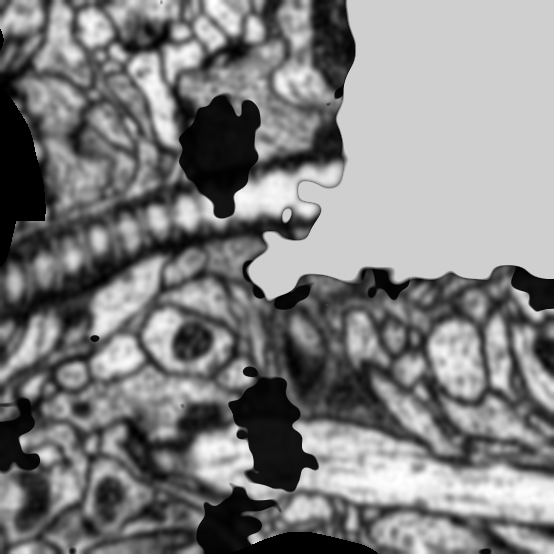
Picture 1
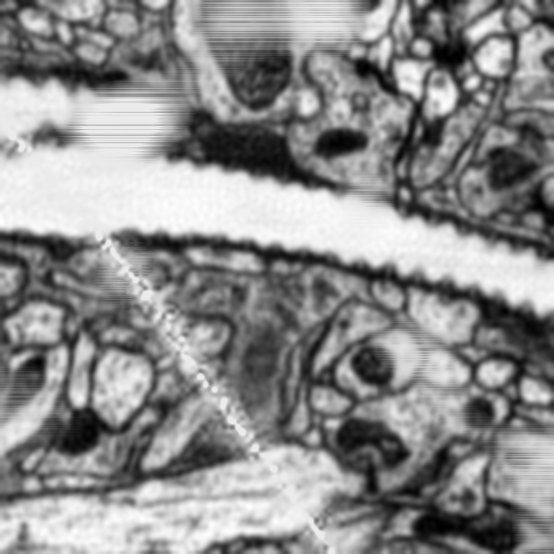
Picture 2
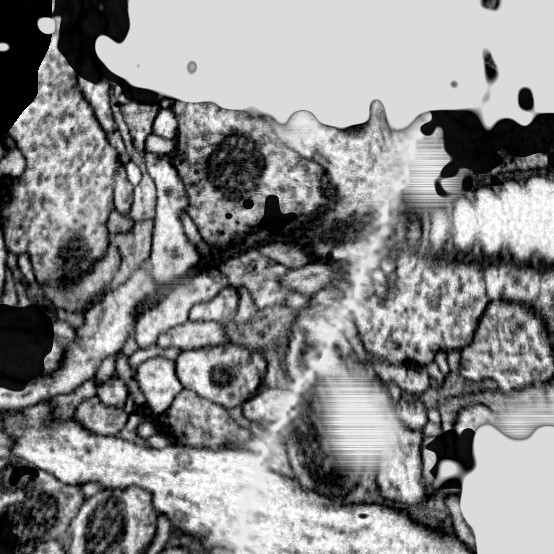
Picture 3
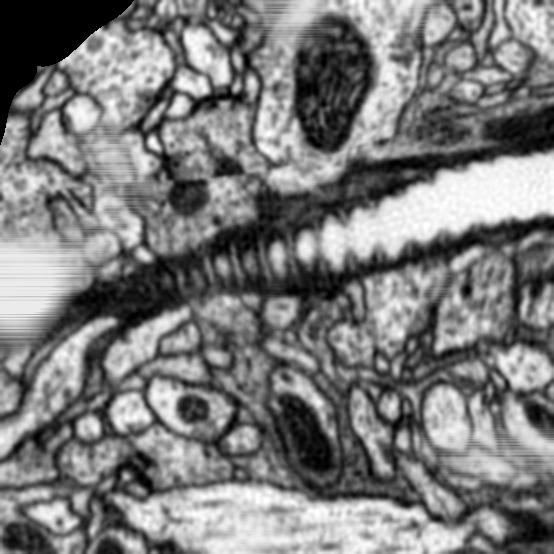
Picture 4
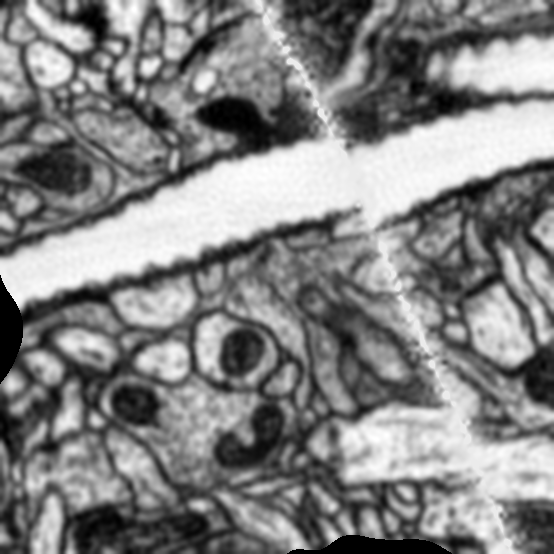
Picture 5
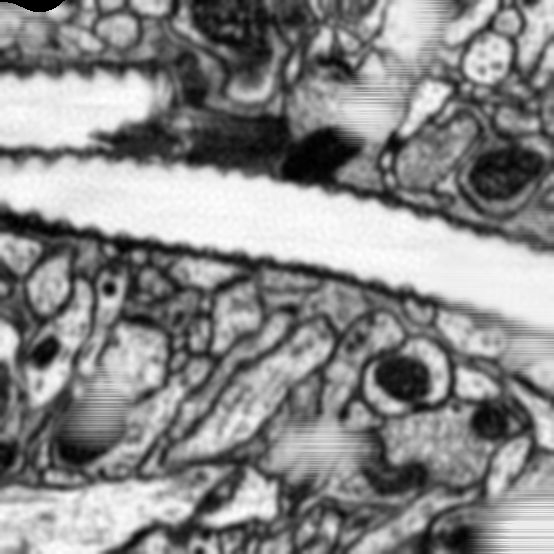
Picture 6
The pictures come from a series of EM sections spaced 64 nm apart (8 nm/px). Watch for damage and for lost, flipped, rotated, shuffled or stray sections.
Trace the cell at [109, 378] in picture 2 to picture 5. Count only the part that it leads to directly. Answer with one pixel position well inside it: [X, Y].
[500, 329]

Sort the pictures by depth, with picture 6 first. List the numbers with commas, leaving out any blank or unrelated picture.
6, 5, 2, 1, 4, 3

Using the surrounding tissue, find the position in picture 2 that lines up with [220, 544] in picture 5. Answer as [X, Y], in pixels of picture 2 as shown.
[405, 548]

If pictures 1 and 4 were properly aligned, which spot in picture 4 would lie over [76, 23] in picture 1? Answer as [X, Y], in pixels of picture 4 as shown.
[63, 115]

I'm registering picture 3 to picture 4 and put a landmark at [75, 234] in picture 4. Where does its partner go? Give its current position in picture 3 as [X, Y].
[121, 185]

